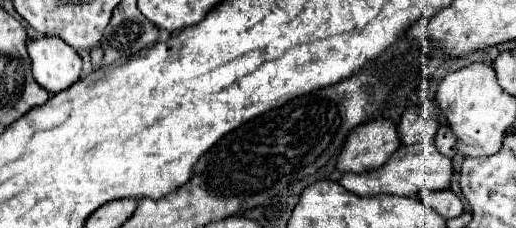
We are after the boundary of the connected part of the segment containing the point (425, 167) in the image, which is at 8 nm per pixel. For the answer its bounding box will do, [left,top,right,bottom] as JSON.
[339,144,453,196]

